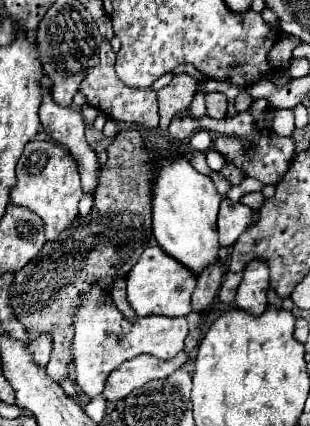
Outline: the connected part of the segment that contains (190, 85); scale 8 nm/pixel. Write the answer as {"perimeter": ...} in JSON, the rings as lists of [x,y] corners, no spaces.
{"perimeter":[[[175,75],[173,81],[157,93],[159,115],[161,115],[159,129],[161,131],[167,131],[169,123],[177,111],[183,111],[189,107],[195,91],[197,91],[197,79],[193,79],[189,75]]]}

